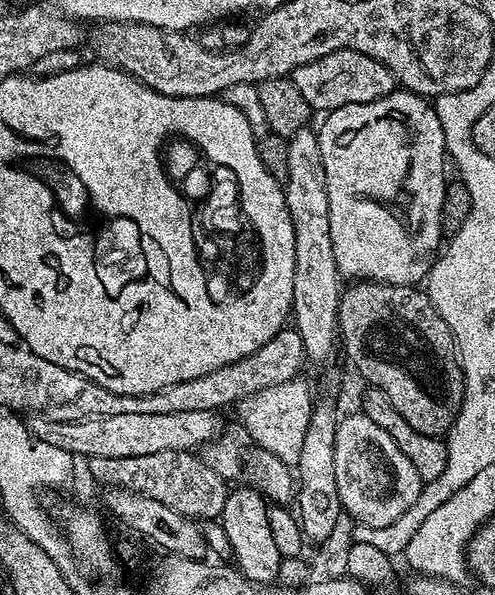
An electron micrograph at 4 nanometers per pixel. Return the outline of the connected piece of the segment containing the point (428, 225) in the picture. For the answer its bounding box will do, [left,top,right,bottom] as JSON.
[316,89,447,287]

